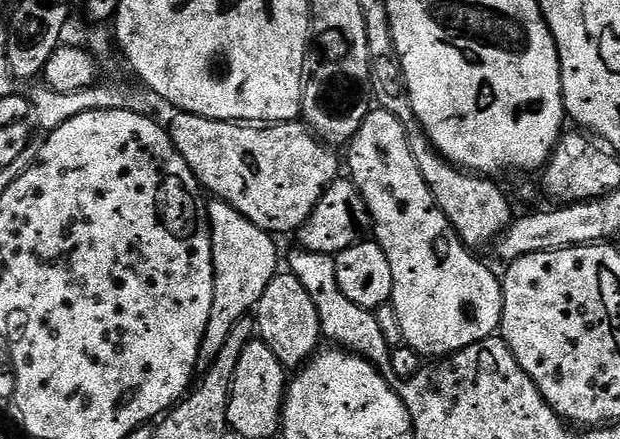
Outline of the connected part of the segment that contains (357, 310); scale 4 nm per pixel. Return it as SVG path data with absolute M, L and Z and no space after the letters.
M300 246L294 248L294 252L289 256L287 268L295 278L299 278L299 282L303 282L307 294L311 294L311 298L317 301L319 322L324 339L333 340L329 342L342 349L355 352L358 356L364 356L376 368L388 369L391 346L387 342L387 338L383 336L383 330L379 328L376 315L370 309L355 306L355 302L351 302L347 298L347 294L343 294L343 290L339 290L339 282L335 278L334 257L327 254L315 254Z

